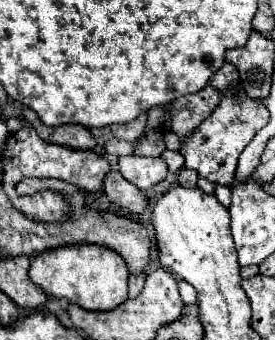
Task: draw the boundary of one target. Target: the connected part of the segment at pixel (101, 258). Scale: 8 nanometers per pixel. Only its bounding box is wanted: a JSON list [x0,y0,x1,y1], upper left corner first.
[30,245,128,311]

